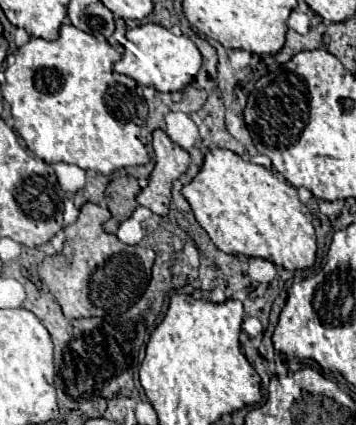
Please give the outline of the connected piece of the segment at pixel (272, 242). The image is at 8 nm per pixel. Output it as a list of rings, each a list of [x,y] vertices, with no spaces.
[[[215,149],[205,155],[203,167],[197,177],[183,187],[183,195],[189,201],[197,223],[209,233],[211,241],[229,255],[245,255],[245,257],[261,257],[277,267],[285,267],[289,271],[307,269],[315,263],[315,229],[311,211],[299,201],[297,189],[281,181],[271,169],[261,165],[253,165],[243,161],[237,153],[229,149]]]

